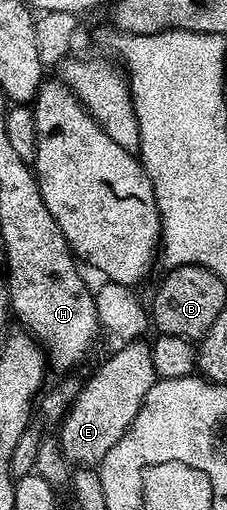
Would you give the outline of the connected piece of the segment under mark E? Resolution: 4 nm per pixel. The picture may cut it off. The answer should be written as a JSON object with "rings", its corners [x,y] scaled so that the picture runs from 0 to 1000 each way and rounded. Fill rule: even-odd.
{"rings":[[[564,669],[520,682],[441,722],[423,735],[405,735],[370,751],[370,761],[335,775],[335,784],[313,784],[308,796],[286,804],[278,820],[260,824],[256,859],[264,878],[304,910],[335,916],[419,918],[467,896],[467,888],[542,857],[568,837],[599,825],[617,796],[634,790],[643,771],[687,753],[696,741],[670,706],[670,682],[634,669]]]}

